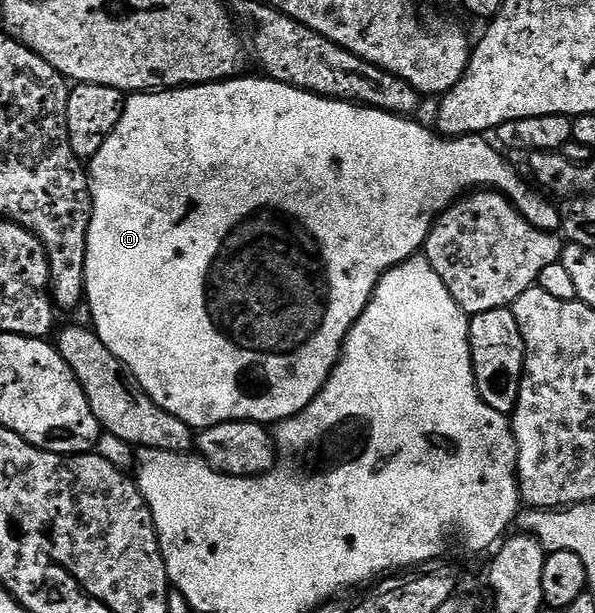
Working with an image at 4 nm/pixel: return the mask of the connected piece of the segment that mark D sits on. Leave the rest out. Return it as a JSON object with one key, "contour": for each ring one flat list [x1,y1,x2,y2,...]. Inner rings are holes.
{"contour":[[260,76,261,78,245,77,226,78,223,82,203,82,199,86,166,88,156,92,137,92,126,97,125,111,121,113,119,124,115,124,115,128,107,136,103,148,99,148,99,152,91,159,91,165,87,170,93,192,93,215,89,221,89,239,87,240,84,301,89,307,92,329,96,330,97,335,103,340,103,344,107,344,107,348,111,348,111,352,128,368,138,387,144,390,147,396,151,396,151,400,155,400,155,404,159,404,159,408,163,408,171,416,183,420,197,432,206,430,207,427,220,422,276,424,284,422,287,418,295,417,303,408,307,408,307,404,311,404,311,400,315,400,315,396,323,389,325,382,331,376,331,372,337,367,337,362,341,358,341,350,345,346,345,338,351,332,353,325,359,320,359,316,367,308,379,280,392,266,397,266,400,262,405,262,414,257,424,247,429,229,433,227,433,221,436,220,437,215,446,210,448,206,453,205,458,198,462,197,463,192,472,191,474,188,492,188,504,194,516,206,517,211,535,228,554,232,562,229,560,209,556,205,553,207,548,202,550,199,540,189,534,188,528,181,525,183,517,175,516,168,500,154,502,151,492,141,490,141,491,143,488,142,488,137,479,134,467,134,462,138,447,138,438,133,436,129,430,128,428,130,427,127,413,122,417,120,409,116,389,114,386,110,375,110,371,106,362,106,339,98,324,98,321,94,312,94,310,90,288,86,268,76]]}

